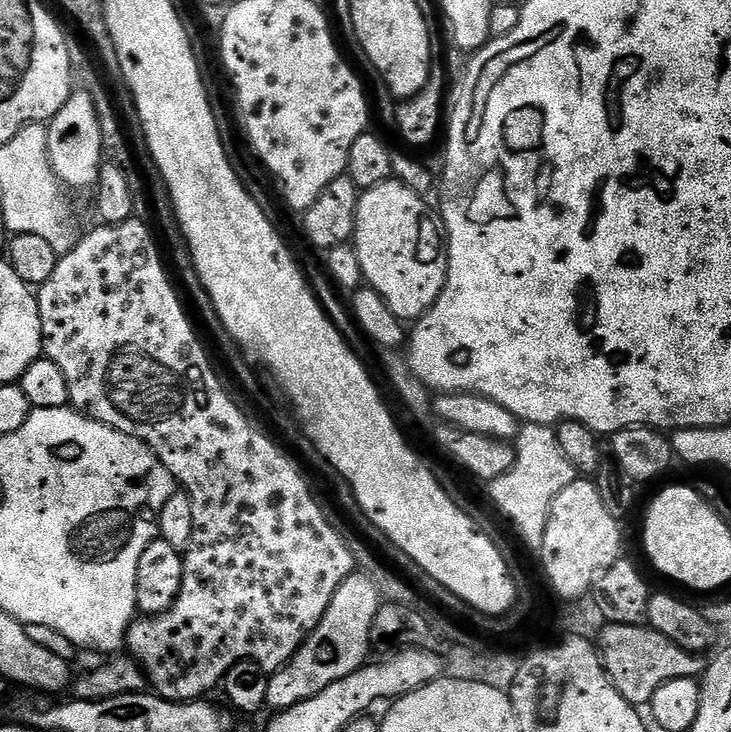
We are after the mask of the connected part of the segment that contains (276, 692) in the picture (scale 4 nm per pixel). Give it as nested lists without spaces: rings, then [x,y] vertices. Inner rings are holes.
[[[353,571],[338,586],[338,594],[334,594],[334,602],[322,614],[322,622],[304,640],[304,645],[293,654],[291,660],[278,672],[271,673],[268,678],[267,707],[272,710],[283,710],[298,702],[306,702],[306,698],[314,698],[330,686],[330,682],[338,682],[338,678],[346,678],[346,674],[354,674],[369,659],[368,644],[372,640],[374,614],[378,614],[382,597],[376,583],[363,572]]]

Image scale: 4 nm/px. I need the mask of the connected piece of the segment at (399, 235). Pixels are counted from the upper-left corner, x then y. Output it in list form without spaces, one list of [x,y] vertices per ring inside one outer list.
[[[395,178],[384,180],[378,186],[361,191],[356,211],[354,247],[367,287],[374,289],[390,306],[399,320],[415,322],[432,307],[442,294],[448,277],[448,250],[446,236],[438,223],[435,211],[428,209],[429,201]]]

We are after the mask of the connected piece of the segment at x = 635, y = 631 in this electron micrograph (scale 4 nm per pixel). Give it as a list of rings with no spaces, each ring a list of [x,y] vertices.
[[[609,624],[603,625],[598,639],[600,659],[608,671],[608,678],[613,686],[626,698],[626,702],[637,706],[651,705],[654,694],[666,682],[678,678],[696,678],[703,673],[706,660],[703,655],[687,652],[678,647],[666,634],[656,632],[650,626],[638,624]]]

